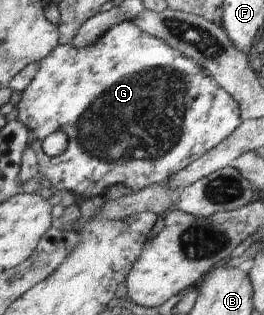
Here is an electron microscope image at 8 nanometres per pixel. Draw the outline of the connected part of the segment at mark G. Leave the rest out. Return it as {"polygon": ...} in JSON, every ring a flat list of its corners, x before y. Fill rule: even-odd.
{"polygon":[[129,20,111,26,103,37,100,37,93,45,78,48,74,44,59,44,45,59,39,63,39,71,31,85,22,93,17,104,17,120,24,123,30,129,30,145,37,154,40,171,51,181,51,190,56,194,58,191,69,191,74,195,80,195,82,199,95,197,105,198,115,194,121,187,130,187,133,191,149,187,153,184,167,183,172,176,194,161,201,159,208,151,217,147,224,139,230,137,239,125,243,123,242,111,239,102,222,88,213,79,210,71,204,68,198,61,187,57,181,50,171,47,165,40,150,36,138,25],[56,131,63,131,69,138,69,147,57,157,51,157,43,151,44,139]]}

